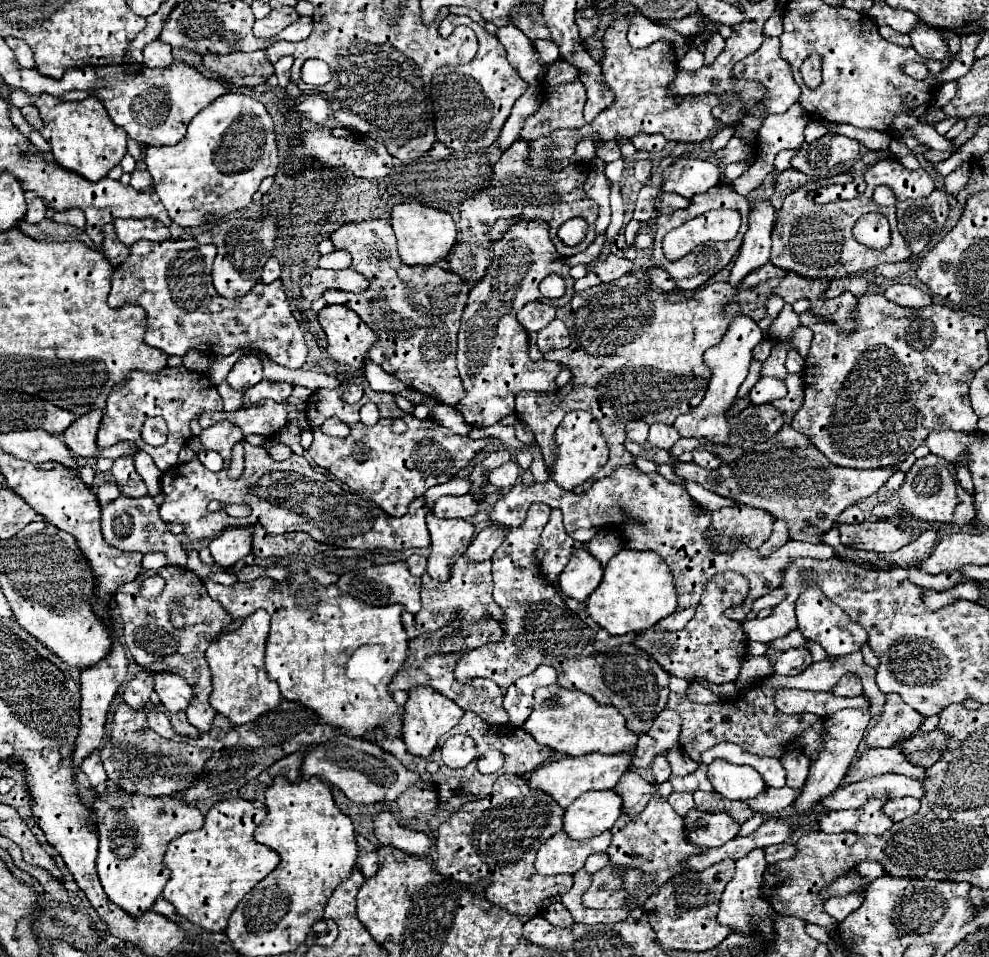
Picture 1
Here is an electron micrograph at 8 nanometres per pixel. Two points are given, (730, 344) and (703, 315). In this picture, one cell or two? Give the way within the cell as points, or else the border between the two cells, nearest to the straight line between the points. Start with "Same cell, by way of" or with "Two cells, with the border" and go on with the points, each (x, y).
Two cells, with the border (704, 357), (707, 349), (718, 345), (727, 329), (731, 326), (732, 319), (728, 318), (724, 312), (731, 304)

